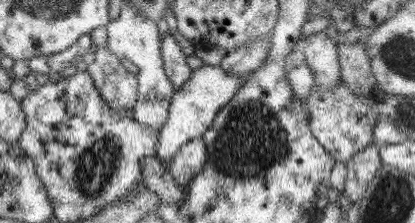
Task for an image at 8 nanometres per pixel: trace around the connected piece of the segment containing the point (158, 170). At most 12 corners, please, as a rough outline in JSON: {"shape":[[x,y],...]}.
{"shape":[[157,158],[142,163],[144,187],[160,203],[180,205],[185,194]]}

